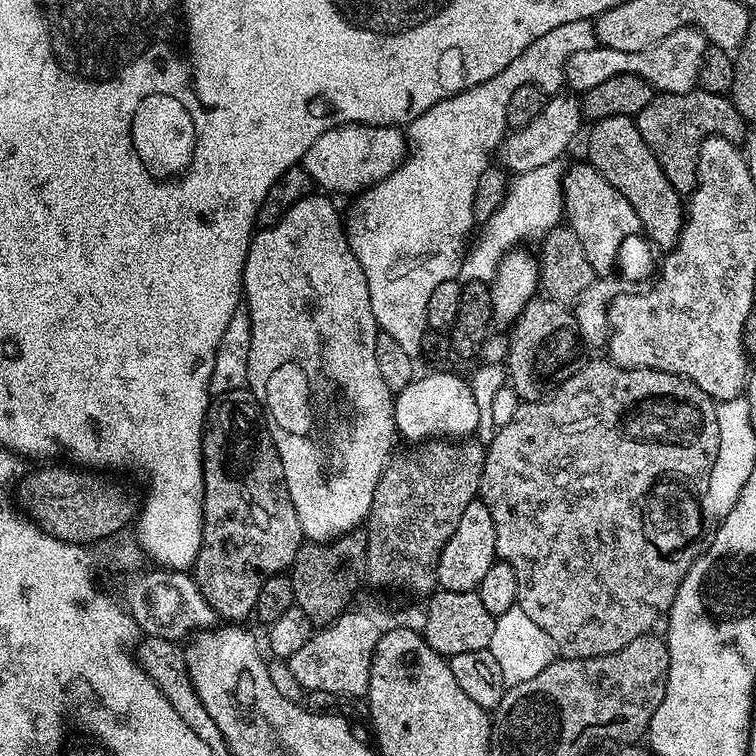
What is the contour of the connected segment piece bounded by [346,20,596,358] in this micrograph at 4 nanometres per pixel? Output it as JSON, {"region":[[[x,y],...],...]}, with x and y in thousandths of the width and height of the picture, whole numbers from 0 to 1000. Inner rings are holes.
{"region":[[[783,26],[749,29],[742,38],[734,37],[728,45],[706,54],[692,75],[669,87],[664,98],[595,130],[581,132],[574,140],[569,140],[569,146],[563,146],[563,151],[548,156],[537,169],[540,205],[534,216],[524,221],[521,230],[475,255],[470,261],[471,271],[467,272],[466,282],[462,286],[459,282],[460,319],[468,341],[474,341],[484,362],[489,405],[497,411],[501,438],[516,442],[521,452],[526,452],[526,458],[532,458],[532,463],[537,463],[537,468],[546,474],[556,471],[558,442],[567,438],[563,399],[569,399],[574,378],[604,369],[611,352],[627,307],[624,274],[627,251],[632,251],[632,235],[638,235],[638,225],[648,221],[649,212],[646,210],[649,206],[652,210],[653,198],[660,197],[669,180],[669,135],[675,135],[675,124],[680,124],[685,114],[708,111],[721,124],[739,123],[747,115],[746,81],[759,66],[759,58],[746,53],[745,46],[754,48],[759,42],[770,48],[771,60],[788,58],[788,38]]]}

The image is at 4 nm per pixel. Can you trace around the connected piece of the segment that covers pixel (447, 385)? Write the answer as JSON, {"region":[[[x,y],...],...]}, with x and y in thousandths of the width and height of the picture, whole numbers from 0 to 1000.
{"region":[[[571,492],[567,497],[546,500],[542,507],[521,524],[521,553],[524,569],[530,578],[544,585],[565,585],[573,579],[608,579],[628,573],[635,565],[635,537],[627,532],[627,513],[598,492]]]}

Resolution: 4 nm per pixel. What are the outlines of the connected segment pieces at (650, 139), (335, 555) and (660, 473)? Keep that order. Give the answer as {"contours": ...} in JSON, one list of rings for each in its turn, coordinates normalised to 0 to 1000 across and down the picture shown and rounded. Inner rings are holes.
{"contours":[[[[917,119],[907,124],[874,122],[864,126],[860,140],[854,140],[854,146],[849,146],[839,157],[844,177],[849,177],[849,188],[854,188],[865,209],[870,209],[870,220],[876,220],[886,246],[892,246],[892,251],[901,257],[921,247],[921,208],[934,181],[954,180],[979,188],[987,179],[987,161],[968,139],[967,131],[930,119]]],[[[481,701],[459,704],[446,714],[398,720],[384,753],[386,779],[390,803],[398,804],[415,828],[443,825],[452,811],[462,808],[466,787],[487,761],[485,721],[487,705]]],[[[798,475],[783,476],[779,481],[778,478],[769,480],[766,489],[754,500],[749,500],[749,505],[739,508],[735,512],[735,517],[725,520],[716,529],[694,529],[683,538],[680,553],[675,553],[675,558],[660,562],[655,567],[653,575],[644,583],[644,587],[647,587],[646,599],[640,603],[640,620],[632,626],[635,638],[634,660],[640,663],[643,675],[648,675],[648,685],[653,685],[657,737],[671,743],[675,749],[680,749],[680,759],[685,759],[685,791],[683,792],[683,798],[688,800],[690,807],[696,810],[697,816],[708,827],[714,828],[722,836],[731,858],[749,873],[769,873],[770,870],[786,870],[787,868],[812,865],[817,860],[823,860],[823,854],[833,854],[833,849],[839,849],[839,844],[858,840],[865,825],[881,815],[885,802],[889,800],[892,786],[897,786],[897,775],[902,775],[902,765],[907,765],[907,759],[913,754],[915,745],[937,724],[938,713],[944,704],[943,694],[937,694],[939,692],[939,684],[931,665],[934,664],[934,643],[939,638],[939,622],[944,616],[944,606],[950,601],[948,530],[940,529],[922,508],[901,497],[893,497],[876,489],[860,489],[858,487],[824,487],[810,480],[808,475]]]]}

